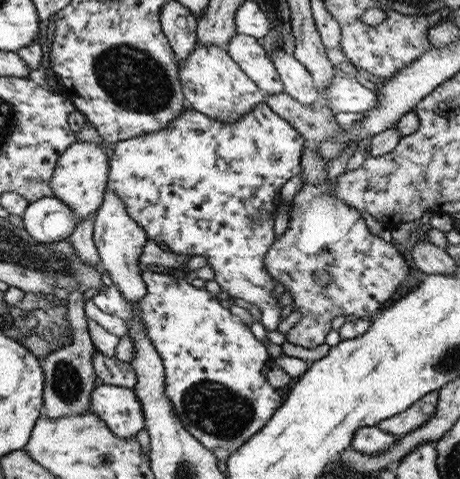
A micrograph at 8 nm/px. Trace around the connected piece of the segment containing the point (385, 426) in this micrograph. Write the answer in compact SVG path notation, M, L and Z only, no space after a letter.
M430 391L420 400L416 401L411 408L405 412L384 419L377 424L382 432L394 434L400 439L406 436L406 433L412 432L416 428L422 427L430 417L434 415L438 404L438 391Z

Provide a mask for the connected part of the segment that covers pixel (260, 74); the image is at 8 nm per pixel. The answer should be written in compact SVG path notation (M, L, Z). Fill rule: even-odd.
M234 35L225 46L228 56L268 94L284 91L280 75L270 56L254 36Z

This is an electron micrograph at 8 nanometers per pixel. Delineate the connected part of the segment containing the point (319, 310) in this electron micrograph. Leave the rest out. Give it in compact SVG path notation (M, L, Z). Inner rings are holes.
M309 143L305 146L301 164L302 188L292 200L294 208L290 208L288 227L282 235L276 236L265 254L264 262L266 271L273 280L281 282L285 291L292 293L292 305L288 310L302 313L296 326L282 335L280 340L288 340L292 344L311 349L326 342L326 335L331 330L335 316L375 316L380 308L384 308L384 302L388 302L402 282L407 280L409 268L406 259L392 241L386 242L378 234L371 233L362 215L331 194L336 182L326 181L328 165L315 152L315 145Z

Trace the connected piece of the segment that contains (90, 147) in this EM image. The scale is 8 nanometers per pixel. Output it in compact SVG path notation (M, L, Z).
M90 142L72 144L59 156L50 186L53 196L66 204L67 208L78 218L78 222L95 215L102 205L108 184L109 162L106 151Z

